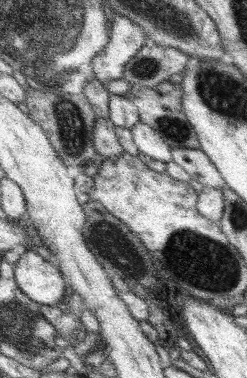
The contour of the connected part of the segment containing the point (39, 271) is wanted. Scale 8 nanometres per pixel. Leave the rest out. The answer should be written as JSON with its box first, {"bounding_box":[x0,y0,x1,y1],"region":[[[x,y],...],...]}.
{"bounding_box":[16,249,71,306],"region":[[[35,249],[28,250],[16,263],[16,280],[41,305],[59,306],[71,292],[57,261],[46,260]]]}

